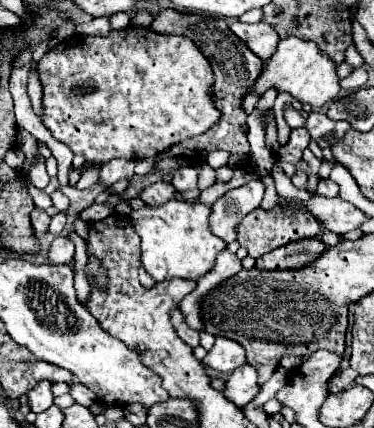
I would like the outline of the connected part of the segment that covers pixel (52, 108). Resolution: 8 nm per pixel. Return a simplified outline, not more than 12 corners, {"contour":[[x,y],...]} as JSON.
{"contour":[[72,35],[40,59],[42,123],[86,161],[218,121],[186,37]]}

